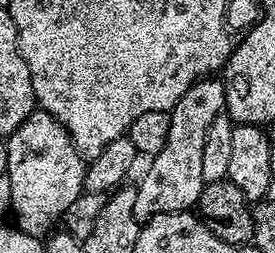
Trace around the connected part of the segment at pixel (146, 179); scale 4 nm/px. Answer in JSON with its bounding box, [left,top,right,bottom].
[133,78,224,222]

